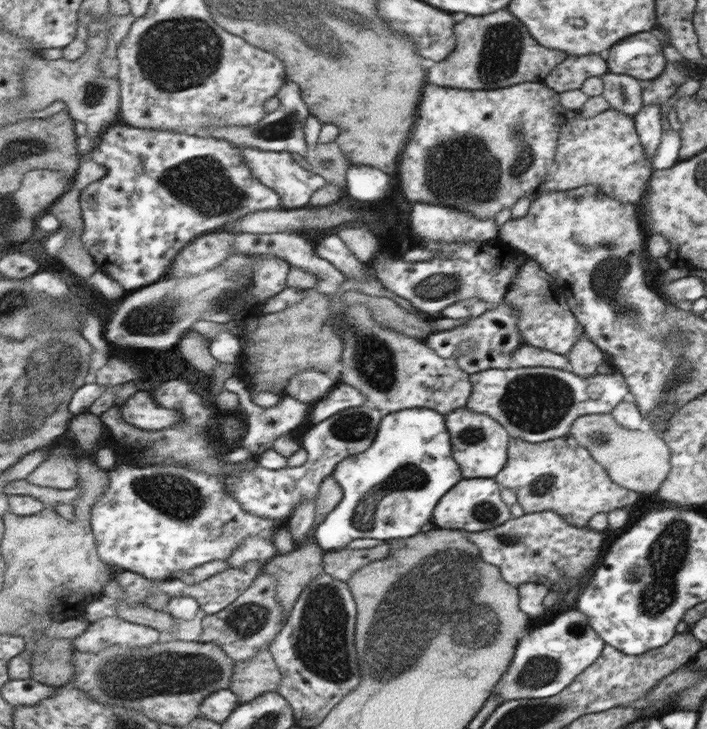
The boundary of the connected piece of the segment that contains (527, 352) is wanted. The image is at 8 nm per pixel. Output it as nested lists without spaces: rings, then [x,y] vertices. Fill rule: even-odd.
[[[524,344],[511,354],[512,368],[544,367],[570,370],[567,355]]]

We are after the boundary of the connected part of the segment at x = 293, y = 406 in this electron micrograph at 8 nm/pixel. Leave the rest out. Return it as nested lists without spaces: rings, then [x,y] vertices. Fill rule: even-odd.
[[[235,375],[226,379],[224,383],[224,390],[234,392],[239,397],[239,405],[244,409],[243,412],[245,413],[245,420],[248,426],[247,433],[243,436],[241,445],[250,452],[250,457],[243,462],[239,462],[239,466],[254,466],[255,464],[259,464],[261,454],[268,449],[274,448],[278,437],[282,435],[288,436],[288,432],[306,422],[307,416],[313,406],[312,403],[302,403],[286,396],[276,406],[262,408],[253,403],[248,389],[245,382],[242,382]]]

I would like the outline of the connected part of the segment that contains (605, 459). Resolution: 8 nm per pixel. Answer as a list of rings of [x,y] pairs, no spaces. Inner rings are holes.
[[[608,414],[584,415],[577,418],[571,426],[570,436],[574,437],[580,446],[591,451],[596,462],[600,463],[610,477],[620,486],[637,493],[654,494],[663,484],[667,474],[671,470],[670,447],[666,440],[660,435],[660,432],[649,428],[647,431],[630,430],[628,427],[621,425],[613,416]]]

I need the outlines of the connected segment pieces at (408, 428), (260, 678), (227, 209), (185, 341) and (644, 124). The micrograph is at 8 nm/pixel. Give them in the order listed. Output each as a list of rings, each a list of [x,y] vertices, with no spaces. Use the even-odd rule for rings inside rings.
[[[429,408],[383,415],[372,444],[364,452],[340,461],[331,477],[340,485],[343,497],[313,531],[317,546],[324,552],[344,549],[358,538],[387,542],[418,534],[432,520],[440,498],[464,478],[452,458],[445,416]]]
[[[262,647],[251,659],[235,661],[229,689],[237,696],[241,705],[261,694],[275,691],[282,678],[282,672],[270,648]]]
[[[119,123],[112,126],[112,128],[103,134],[102,139],[100,139],[96,148],[92,151],[92,158],[104,168],[105,174],[98,182],[94,182],[94,184],[82,190],[81,203],[83,206],[83,218],[85,220],[85,231],[82,238],[85,247],[95,257],[99,271],[108,274],[116,282],[120,282],[120,286],[125,289],[126,293],[135,291],[136,289],[143,289],[158,282],[166,274],[172,258],[182,248],[186,248],[191,241],[196,240],[196,238],[206,234],[206,232],[212,232],[212,230],[218,231],[218,228],[226,226],[228,222],[235,222],[235,220],[239,220],[239,218],[252,214],[257,210],[278,210],[282,208],[281,196],[269,186],[264,186],[264,183],[253,178],[253,172],[248,166],[248,162],[245,161],[241,150],[238,147],[234,147],[233,143],[229,143],[224,139],[158,129],[141,129],[140,127]]]
[[[194,331],[186,332],[177,346],[183,358],[192,364],[202,376],[212,376],[212,370],[218,360],[209,353],[209,341],[202,334]]]
[[[643,105],[633,117],[635,118],[639,138],[647,152],[647,157],[653,164],[653,158],[663,133],[660,107],[658,105]]]

